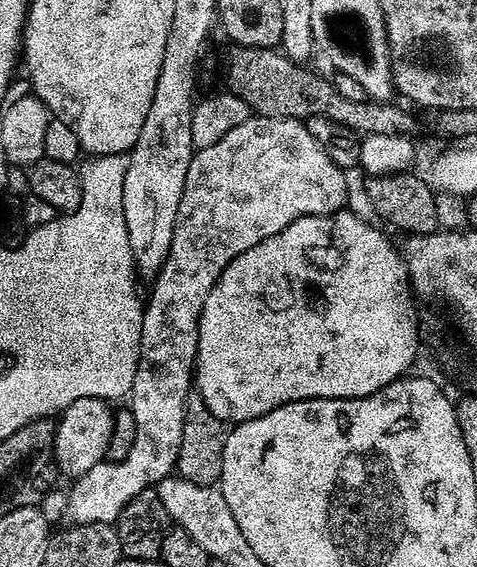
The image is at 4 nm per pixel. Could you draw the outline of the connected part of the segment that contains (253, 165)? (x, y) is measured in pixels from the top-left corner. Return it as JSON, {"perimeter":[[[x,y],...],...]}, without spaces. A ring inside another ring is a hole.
{"perimeter":[[[250,117],[243,121],[243,125],[235,125],[231,133],[219,137],[215,145],[194,150],[175,217],[170,252],[162,263],[161,271],[152,280],[153,292],[149,299],[147,295],[141,312],[141,352],[131,392],[131,410],[137,434],[135,445],[131,445],[123,459],[97,463],[92,469],[87,469],[87,473],[72,480],[73,488],[69,491],[70,524],[116,524],[124,506],[137,493],[174,474],[180,438],[183,437],[185,402],[195,379],[199,317],[203,313],[207,293],[211,293],[215,281],[219,281],[223,269],[227,269],[231,260],[251,249],[251,245],[259,245],[259,241],[287,229],[291,221],[304,215],[332,215],[334,211],[342,210],[346,206],[345,194],[349,191],[345,175],[346,172],[337,167],[327,153],[323,153],[323,145],[311,137],[304,122],[299,119]]]}

